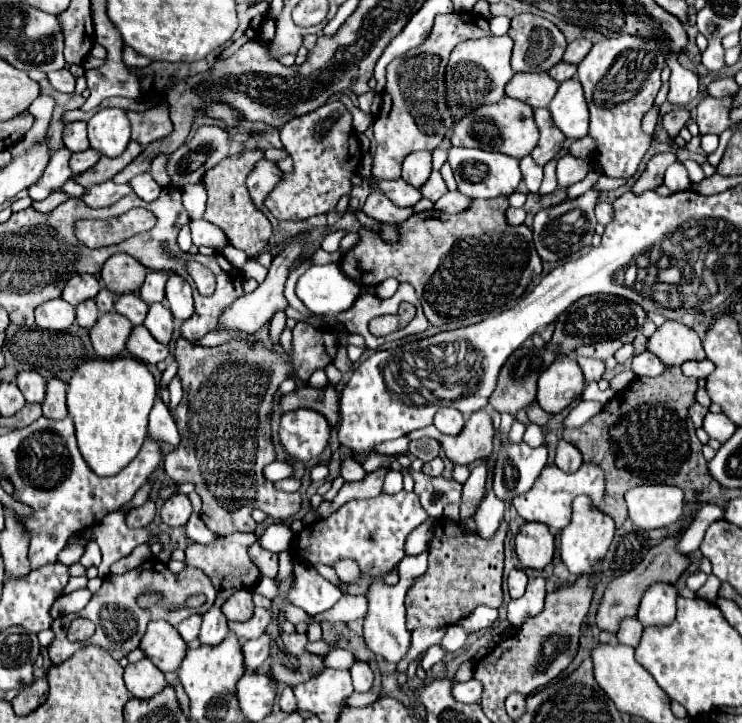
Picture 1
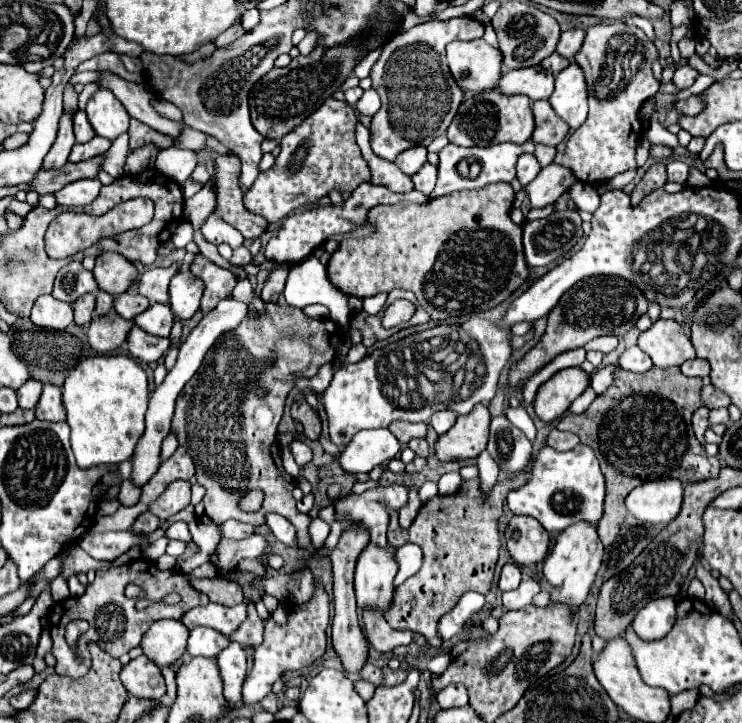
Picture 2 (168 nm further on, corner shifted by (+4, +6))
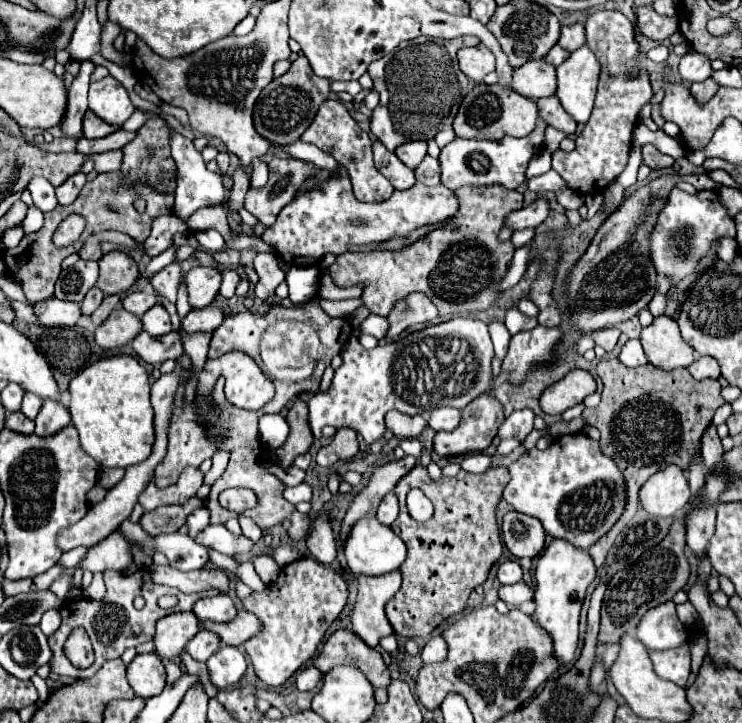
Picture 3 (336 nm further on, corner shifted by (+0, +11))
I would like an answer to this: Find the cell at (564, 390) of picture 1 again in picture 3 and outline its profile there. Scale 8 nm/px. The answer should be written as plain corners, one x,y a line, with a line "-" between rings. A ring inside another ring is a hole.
572,370
560,382
548,386
540,398
544,414
562,414
596,392
596,380
588,370

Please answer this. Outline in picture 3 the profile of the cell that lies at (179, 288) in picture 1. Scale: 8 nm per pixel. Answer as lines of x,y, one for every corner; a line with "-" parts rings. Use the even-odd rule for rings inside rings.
196,266
184,274
184,280
188,284
190,306
192,308
204,308
204,306
212,304
212,300
218,296
222,272
218,268

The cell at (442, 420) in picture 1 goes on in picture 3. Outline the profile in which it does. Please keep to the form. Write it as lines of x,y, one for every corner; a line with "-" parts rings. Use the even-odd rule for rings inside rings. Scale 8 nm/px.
436,408
432,410
432,416
428,420
428,426
434,432
448,432
454,430
460,424
460,410
456,408

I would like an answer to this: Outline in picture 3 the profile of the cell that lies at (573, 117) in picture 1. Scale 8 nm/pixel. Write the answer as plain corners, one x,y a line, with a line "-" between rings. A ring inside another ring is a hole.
584,44
574,50
570,58
556,68
558,74
558,100
568,114
574,116
576,122
588,122
596,86
600,78
600,62
594,52

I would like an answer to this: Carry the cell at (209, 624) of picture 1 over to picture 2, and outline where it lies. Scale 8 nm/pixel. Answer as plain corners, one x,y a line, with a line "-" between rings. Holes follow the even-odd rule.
196,627
188,637
188,653
192,657
216,657
224,647
228,647
228,643
228,637
220,631
214,631
210,627

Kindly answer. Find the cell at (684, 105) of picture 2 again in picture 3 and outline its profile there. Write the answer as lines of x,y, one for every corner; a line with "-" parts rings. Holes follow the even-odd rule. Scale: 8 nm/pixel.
708,78
708,80
704,80
704,82
696,82
696,84
690,84
690,92
694,94
694,98
698,100
698,102
708,102
708,98
712,98
716,92
718,92
718,84
712,80
712,78

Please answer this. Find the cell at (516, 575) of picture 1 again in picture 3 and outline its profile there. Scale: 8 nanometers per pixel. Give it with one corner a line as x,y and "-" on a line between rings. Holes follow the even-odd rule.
506,560
504,564
500,564
498,580
500,580
500,584
516,584
516,582
520,582
522,580
520,564
514,562
514,560

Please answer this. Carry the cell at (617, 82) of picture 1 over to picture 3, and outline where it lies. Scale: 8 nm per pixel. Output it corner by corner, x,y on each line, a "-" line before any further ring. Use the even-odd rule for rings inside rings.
616,10
594,12
586,20
584,28
586,28
586,44
592,48
592,52
602,64
598,94
592,116
576,140
576,148
572,152
556,150
552,154
552,168
574,192
596,194
604,192
604,188
610,182
614,182
624,170
632,146
632,130
636,126
640,108
652,98
652,86
646,68
636,66
638,58
636,28
622,12
-
630,70
640,70
640,78
630,80
628,78

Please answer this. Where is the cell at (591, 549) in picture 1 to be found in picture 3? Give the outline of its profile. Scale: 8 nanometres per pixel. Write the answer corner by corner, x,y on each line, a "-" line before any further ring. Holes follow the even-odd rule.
552,540
536,562
534,578
536,578
536,588
534,588
536,612
532,614
532,618
540,624
540,628
544,628
550,634
558,666
560,668
568,666
578,648
578,616
586,588
596,578
596,566
592,564
588,552
572,548
572,544
568,544
566,540

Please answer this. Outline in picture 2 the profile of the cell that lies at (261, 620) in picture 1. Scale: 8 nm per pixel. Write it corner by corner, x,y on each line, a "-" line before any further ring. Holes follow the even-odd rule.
208,603
204,607
194,607
182,615
182,623
188,629
194,629
198,625
212,627
224,635
232,635
244,621
246,621
246,603
240,603
236,607
224,607
216,603

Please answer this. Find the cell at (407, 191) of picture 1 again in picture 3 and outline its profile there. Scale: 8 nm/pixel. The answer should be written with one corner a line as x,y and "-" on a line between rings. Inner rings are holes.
378,140
374,142
374,164
396,190
406,190
416,182
414,172
406,164
402,164
394,152
388,152

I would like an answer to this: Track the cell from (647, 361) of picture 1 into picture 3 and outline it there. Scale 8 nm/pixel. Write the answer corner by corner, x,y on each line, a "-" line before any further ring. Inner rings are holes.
628,340
620,350
620,360
624,366
642,366
646,364
646,354
642,350
640,340

